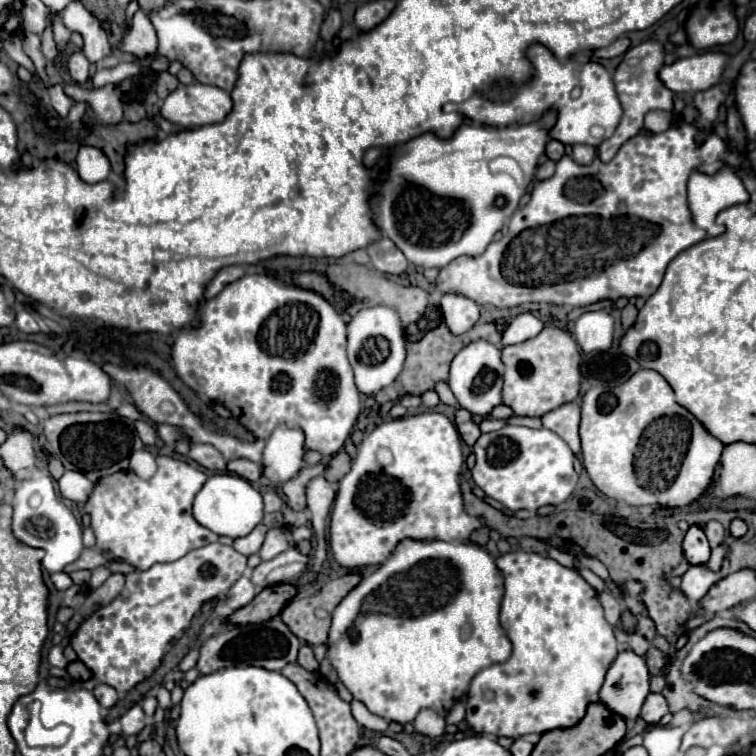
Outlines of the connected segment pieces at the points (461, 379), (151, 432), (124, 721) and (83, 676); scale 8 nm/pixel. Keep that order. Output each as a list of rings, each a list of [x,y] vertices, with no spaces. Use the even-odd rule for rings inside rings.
[[[475,341],[463,347],[453,363],[449,373],[449,387],[463,409],[475,415],[489,415],[493,407],[501,405],[501,387],[503,387],[503,363],[501,363],[501,349],[487,341]]]
[[[143,419],[135,421],[135,431],[137,431],[137,435],[145,443],[145,446],[155,445],[158,438],[156,429],[148,421],[143,421]]]
[[[133,705],[125,715],[119,717],[119,721],[121,721],[121,727],[123,727],[125,735],[137,735],[145,727],[147,717],[145,717],[141,705]]]
[[[79,661],[69,663],[69,665],[67,665],[67,671],[69,671],[69,675],[71,675],[75,681],[89,681],[89,679],[93,677],[93,673],[91,673],[83,663],[79,663]]]

